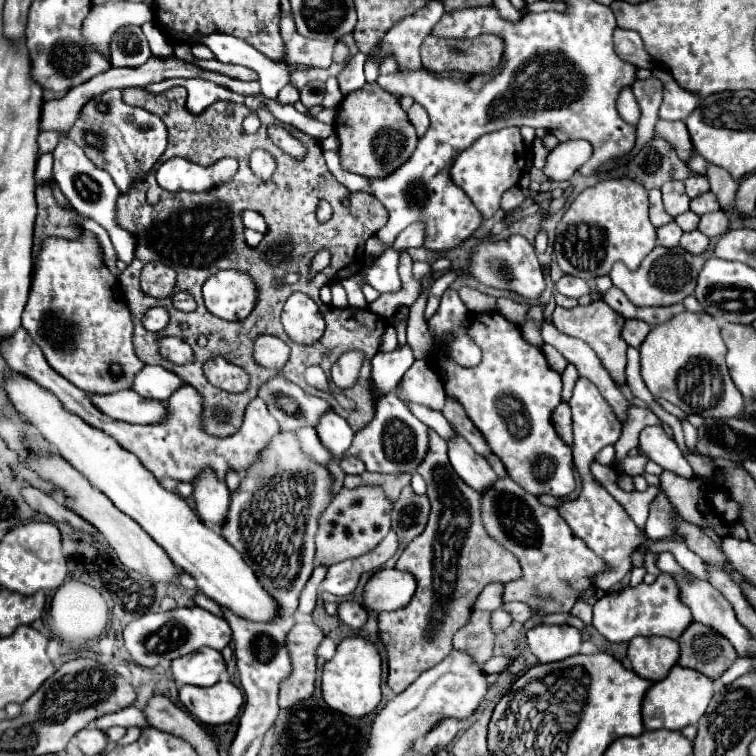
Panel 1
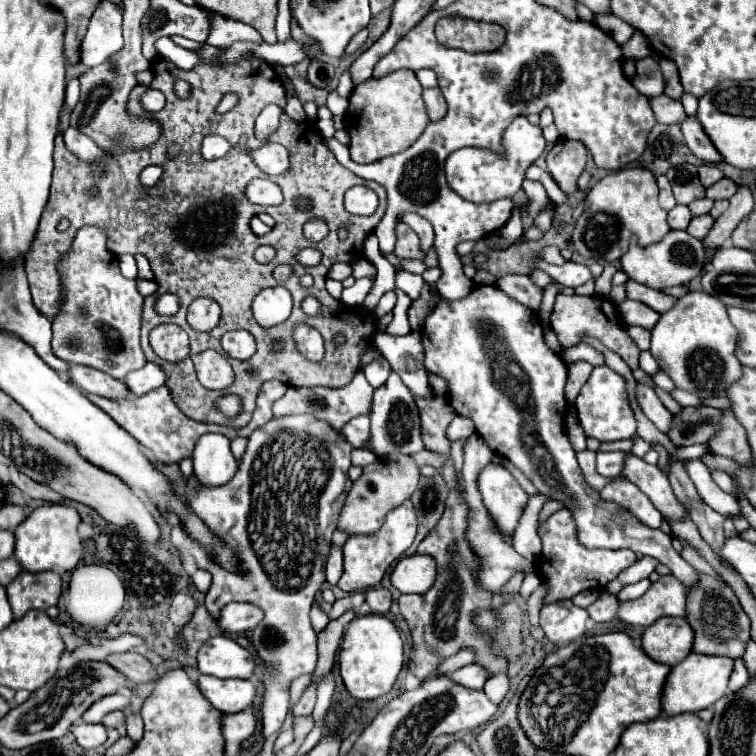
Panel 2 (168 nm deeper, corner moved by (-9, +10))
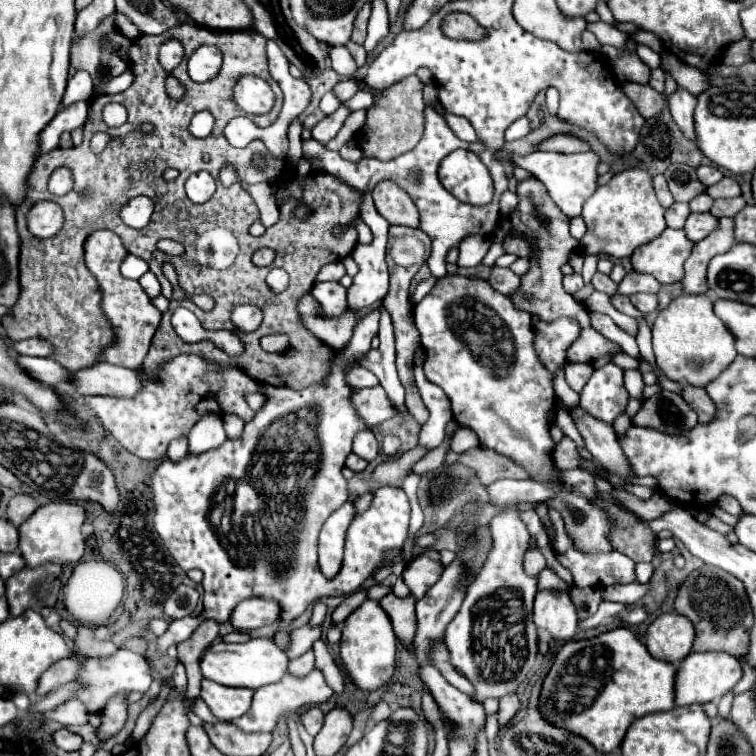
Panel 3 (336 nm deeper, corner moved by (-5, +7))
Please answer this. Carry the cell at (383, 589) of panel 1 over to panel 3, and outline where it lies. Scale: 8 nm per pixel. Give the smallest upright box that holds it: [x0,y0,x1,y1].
[402,549,444,599]

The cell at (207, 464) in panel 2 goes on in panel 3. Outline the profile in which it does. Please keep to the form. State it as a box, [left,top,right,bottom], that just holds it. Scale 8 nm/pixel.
[188,415,226,453]

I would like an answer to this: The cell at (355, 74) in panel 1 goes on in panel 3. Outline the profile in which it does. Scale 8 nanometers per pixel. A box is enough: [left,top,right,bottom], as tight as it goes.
[320,93,340,115]

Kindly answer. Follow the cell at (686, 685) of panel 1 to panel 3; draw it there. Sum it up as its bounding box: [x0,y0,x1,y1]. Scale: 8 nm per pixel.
[676,651,742,705]

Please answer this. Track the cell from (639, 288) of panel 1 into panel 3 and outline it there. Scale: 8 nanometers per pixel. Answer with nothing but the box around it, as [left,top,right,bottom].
[632,229,694,283]

